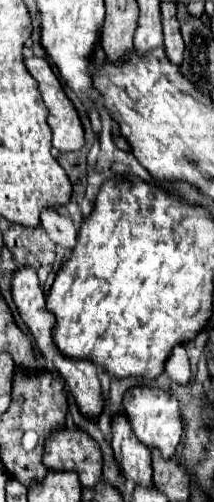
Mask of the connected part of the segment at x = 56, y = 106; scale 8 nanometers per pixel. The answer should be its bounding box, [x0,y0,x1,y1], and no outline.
[25,57,85,151]

